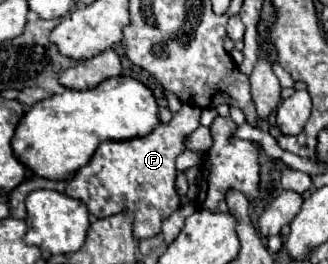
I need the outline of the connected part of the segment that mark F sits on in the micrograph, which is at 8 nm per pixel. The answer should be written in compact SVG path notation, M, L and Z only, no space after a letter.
M182 104L180 112L172 116L170 124L158 124L158 128L144 138L102 142L90 162L76 170L76 174L66 182L66 194L82 200L88 206L88 212L96 218L132 210L136 214L134 238L154 238L162 232L164 220L180 206L174 186L176 158L186 150L184 136L200 126L200 114L202 110L198 106Z

